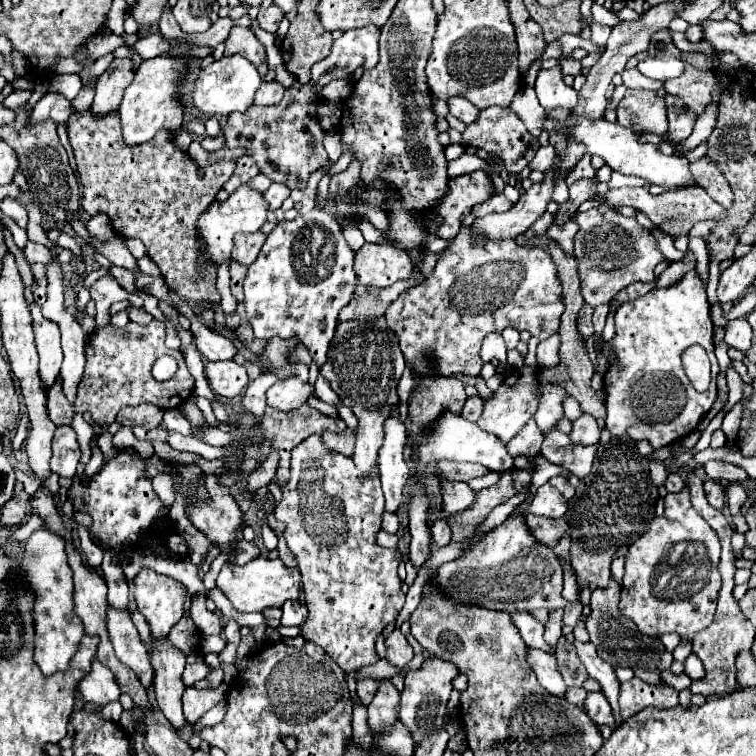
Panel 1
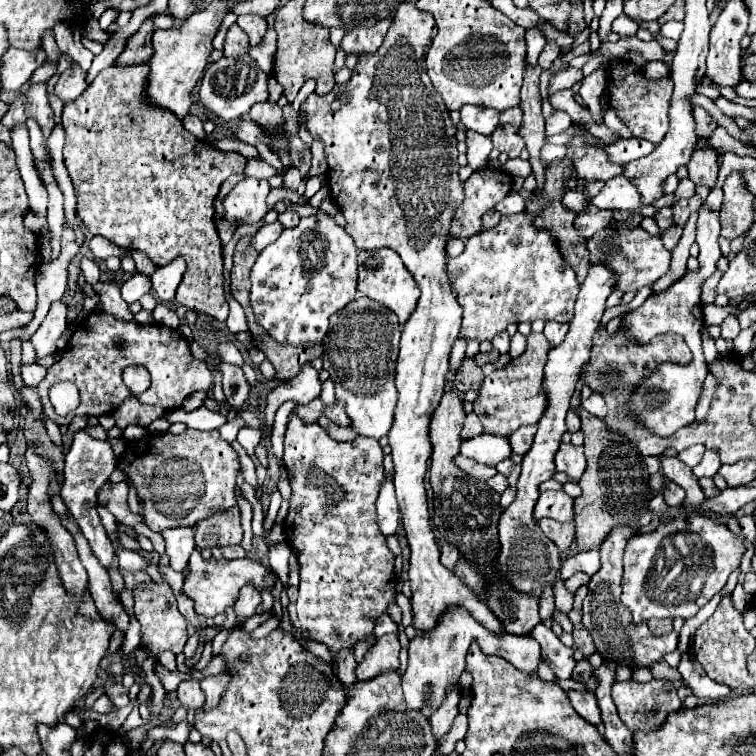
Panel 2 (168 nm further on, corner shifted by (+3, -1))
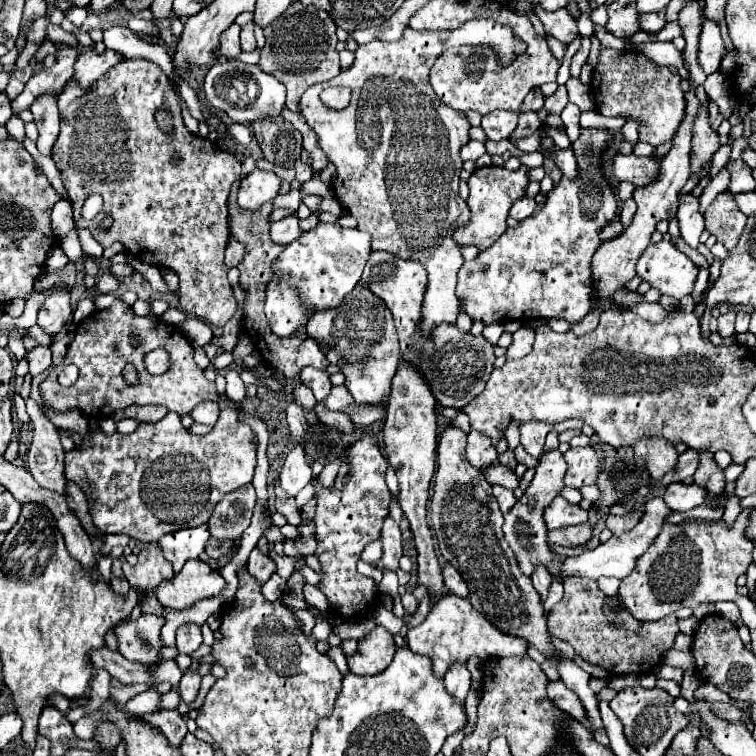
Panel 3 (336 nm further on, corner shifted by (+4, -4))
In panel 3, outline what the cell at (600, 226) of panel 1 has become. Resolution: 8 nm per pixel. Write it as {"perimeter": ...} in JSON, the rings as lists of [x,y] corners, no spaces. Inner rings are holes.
{"perimeter":[[[660,241],[660,245],[648,245],[636,265],[636,273],[648,281],[662,295],[682,299],[694,291],[698,267],[680,253],[672,241]]]}

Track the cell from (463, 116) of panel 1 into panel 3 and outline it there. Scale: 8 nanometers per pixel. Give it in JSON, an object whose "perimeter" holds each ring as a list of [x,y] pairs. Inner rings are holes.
{"perimeter":[[[492,111],[482,117],[482,129],[488,139],[508,139],[518,125],[518,111]]]}

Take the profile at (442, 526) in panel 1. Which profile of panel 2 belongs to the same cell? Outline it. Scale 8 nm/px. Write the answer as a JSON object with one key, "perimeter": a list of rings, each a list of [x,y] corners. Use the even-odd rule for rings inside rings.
{"perimeter":[[[441,542],[441,562],[443,562],[443,566],[453,570],[457,558],[459,558],[459,550],[449,542]]]}

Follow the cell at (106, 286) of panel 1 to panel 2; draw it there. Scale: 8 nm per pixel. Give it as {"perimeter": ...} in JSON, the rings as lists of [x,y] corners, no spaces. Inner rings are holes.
{"perimeter":[[[83,258],[83,260],[81,260],[81,270],[83,270],[83,274],[85,274],[87,284],[93,286],[93,284],[99,282],[99,268],[97,268],[97,264],[95,264],[93,260]]]}

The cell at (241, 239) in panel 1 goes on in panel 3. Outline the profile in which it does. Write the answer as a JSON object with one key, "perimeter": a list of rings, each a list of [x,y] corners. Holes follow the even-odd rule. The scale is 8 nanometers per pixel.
{"perimeter":[[[296,215],[272,223],[272,229],[270,229],[272,241],[274,241],[274,243],[280,243],[280,245],[292,243],[292,241],[298,239],[302,233],[304,233],[304,231],[298,227],[298,217],[296,217]]]}

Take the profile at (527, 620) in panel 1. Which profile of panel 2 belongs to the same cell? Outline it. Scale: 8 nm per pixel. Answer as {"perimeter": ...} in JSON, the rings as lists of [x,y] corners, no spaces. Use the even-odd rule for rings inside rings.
{"perimeter":[[[537,624],[531,632],[531,638],[535,638],[541,644],[541,654],[543,660],[551,666],[551,670],[555,672],[557,678],[571,678],[573,666],[575,666],[575,658],[573,658],[573,650],[567,648],[553,632],[551,628]]]}

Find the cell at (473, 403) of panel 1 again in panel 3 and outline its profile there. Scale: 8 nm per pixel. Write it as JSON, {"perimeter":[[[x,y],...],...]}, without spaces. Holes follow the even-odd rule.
{"perimeter":[[[478,431],[468,433],[468,447],[466,447],[466,457],[472,463],[472,467],[484,471],[486,467],[492,465],[492,461],[498,459],[498,451],[490,443],[488,435],[482,435]]]}

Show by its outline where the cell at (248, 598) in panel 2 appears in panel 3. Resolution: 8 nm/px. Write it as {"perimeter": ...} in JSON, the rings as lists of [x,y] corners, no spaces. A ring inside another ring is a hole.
{"perimeter":[[[254,547],[252,553],[250,553],[250,557],[248,557],[248,571],[250,571],[260,583],[264,583],[264,581],[270,579],[270,575],[276,573],[276,563],[274,563],[266,553],[262,553],[262,551],[258,551],[258,549]]]}

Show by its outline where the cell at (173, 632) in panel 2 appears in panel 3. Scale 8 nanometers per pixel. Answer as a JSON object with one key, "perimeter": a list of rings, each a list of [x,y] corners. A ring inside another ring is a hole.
{"perimeter":[[[146,543],[138,553],[138,563],[130,565],[124,561],[122,571],[124,571],[124,577],[128,579],[128,583],[144,593],[144,599],[140,605],[142,611],[162,615],[164,607],[154,597],[154,589],[164,579],[170,579],[174,575],[174,571],[172,571],[170,561],[164,559],[160,545],[158,543]]]}

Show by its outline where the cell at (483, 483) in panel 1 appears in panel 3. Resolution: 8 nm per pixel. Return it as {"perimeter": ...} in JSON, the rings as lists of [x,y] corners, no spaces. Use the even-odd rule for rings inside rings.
{"perimeter":[[[492,485],[492,495],[494,495],[496,501],[498,501],[500,511],[502,511],[504,515],[514,507],[514,503],[517,501],[516,497],[514,497],[514,493],[512,493],[510,489],[502,487],[502,485]]]}

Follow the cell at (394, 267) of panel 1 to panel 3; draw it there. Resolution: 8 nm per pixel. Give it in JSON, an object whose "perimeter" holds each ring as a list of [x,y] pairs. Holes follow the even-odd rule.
{"perimeter":[[[374,251],[370,255],[364,275],[360,279],[360,285],[372,289],[392,311],[400,337],[402,361],[418,369],[418,373],[430,387],[432,395],[436,397],[438,405],[464,409],[466,403],[470,403],[470,399],[474,399],[484,391],[486,381],[490,379],[496,361],[494,345],[486,341],[482,335],[474,337],[470,331],[460,335],[456,323],[438,325],[438,329],[424,335],[420,331],[420,321],[422,321],[422,301],[426,293],[426,283],[428,283],[426,269],[418,261],[398,259],[396,255],[390,255],[386,251]]]}

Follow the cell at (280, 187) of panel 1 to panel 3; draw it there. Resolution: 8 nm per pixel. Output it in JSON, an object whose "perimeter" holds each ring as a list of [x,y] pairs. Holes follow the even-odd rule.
{"perimeter":[[[296,161],[296,179],[300,181],[300,183],[306,183],[306,181],[310,181],[312,179],[312,167],[308,165],[308,163],[304,163],[304,161]]]}

